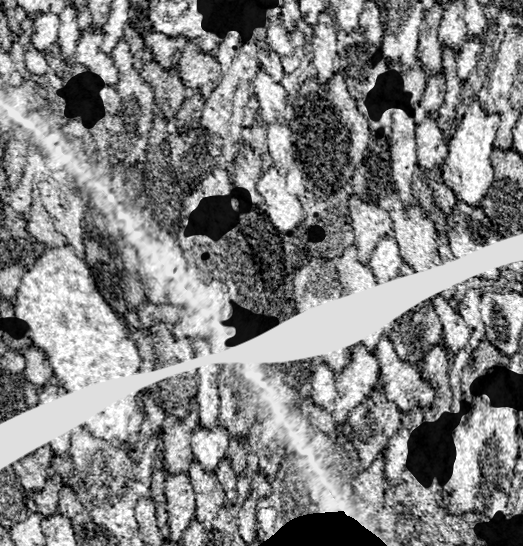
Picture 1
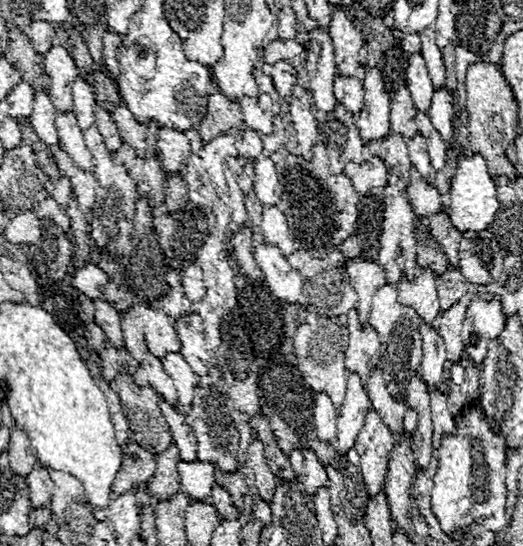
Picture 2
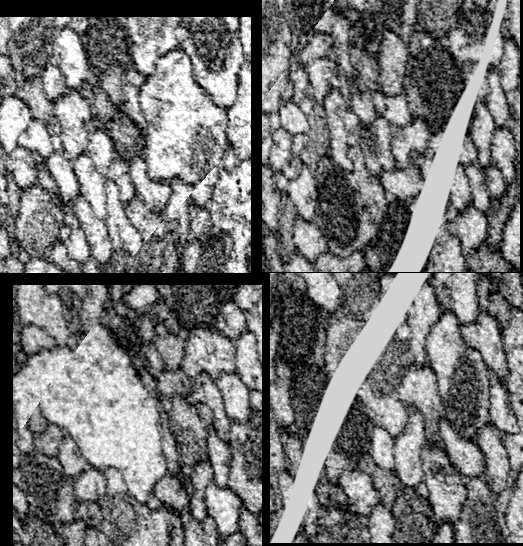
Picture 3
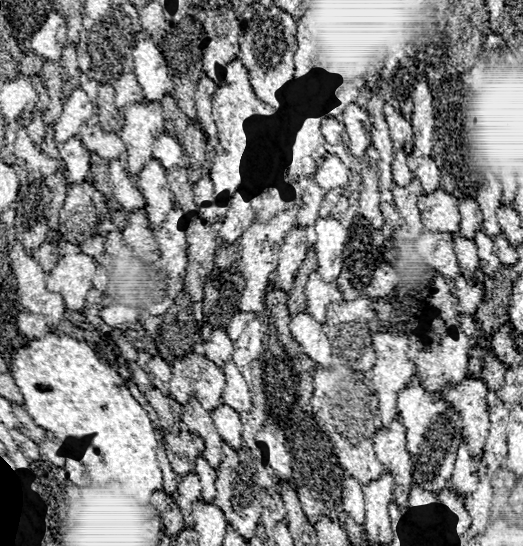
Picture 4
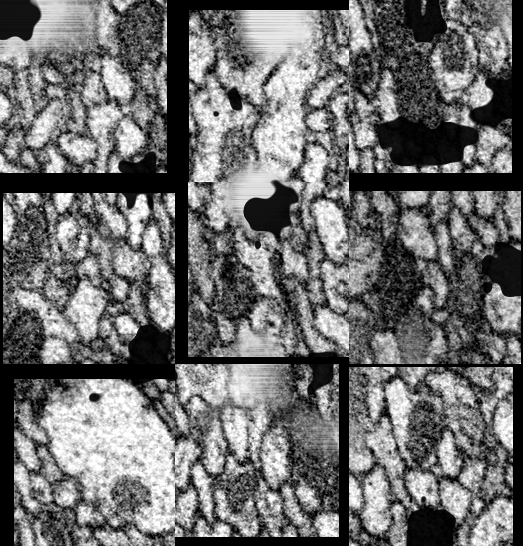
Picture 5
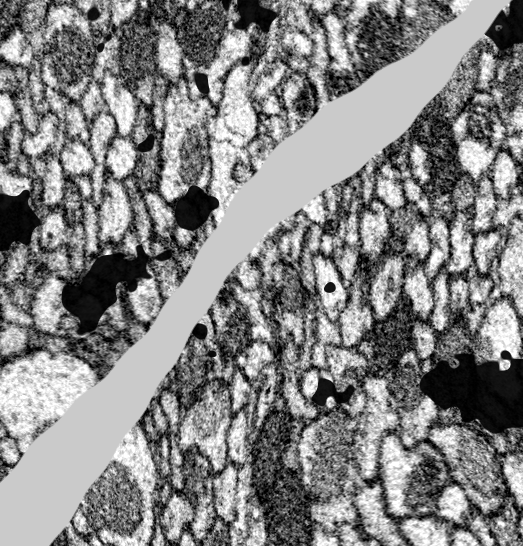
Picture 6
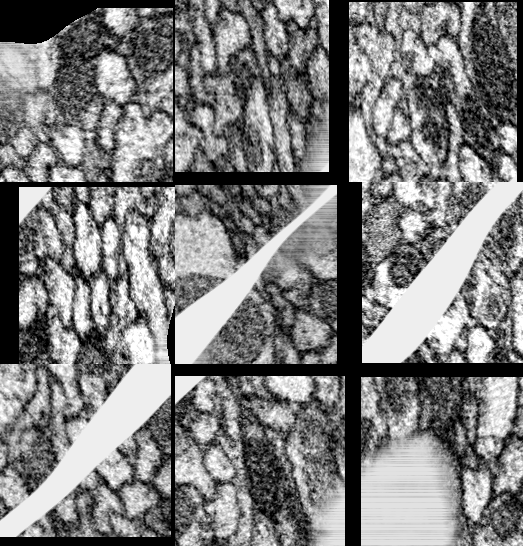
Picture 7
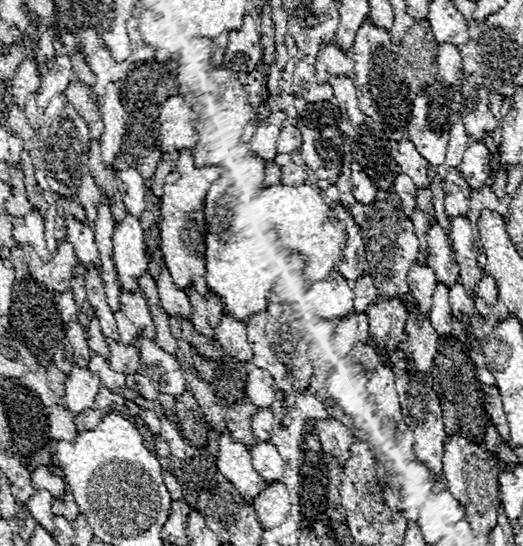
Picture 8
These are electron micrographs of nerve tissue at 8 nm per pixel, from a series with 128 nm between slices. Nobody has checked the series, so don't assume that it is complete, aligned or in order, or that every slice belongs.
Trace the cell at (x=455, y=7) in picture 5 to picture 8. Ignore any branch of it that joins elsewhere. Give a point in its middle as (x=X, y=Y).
(x=449, y=61)

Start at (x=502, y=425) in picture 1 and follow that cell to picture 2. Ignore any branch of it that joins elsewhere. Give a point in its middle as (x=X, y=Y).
(x=470, y=488)

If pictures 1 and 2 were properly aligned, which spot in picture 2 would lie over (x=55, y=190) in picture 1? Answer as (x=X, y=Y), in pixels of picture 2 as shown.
(x=10, y=250)

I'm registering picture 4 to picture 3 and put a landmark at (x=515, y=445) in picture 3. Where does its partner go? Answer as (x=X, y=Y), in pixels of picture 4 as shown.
(x=476, y=482)

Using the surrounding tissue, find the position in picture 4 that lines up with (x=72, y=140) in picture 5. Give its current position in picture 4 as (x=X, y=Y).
(x=101, y=156)

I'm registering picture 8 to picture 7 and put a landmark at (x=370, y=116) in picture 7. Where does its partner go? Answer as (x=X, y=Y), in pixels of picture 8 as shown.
(x=256, y=126)

